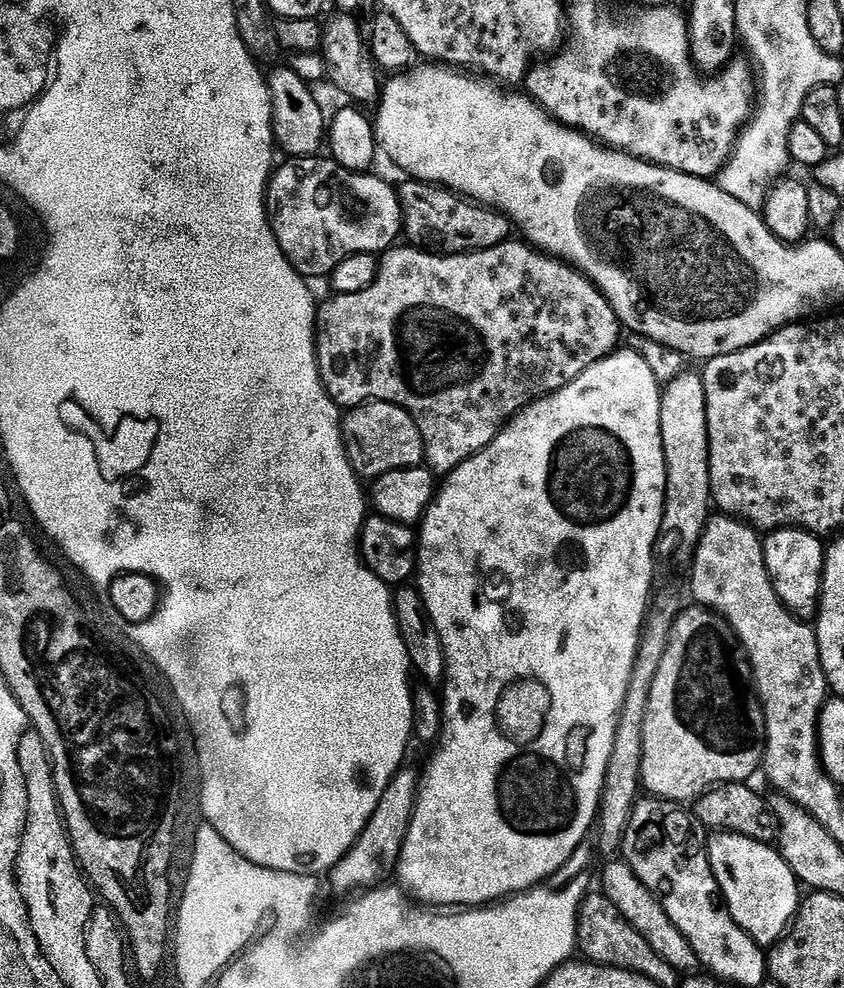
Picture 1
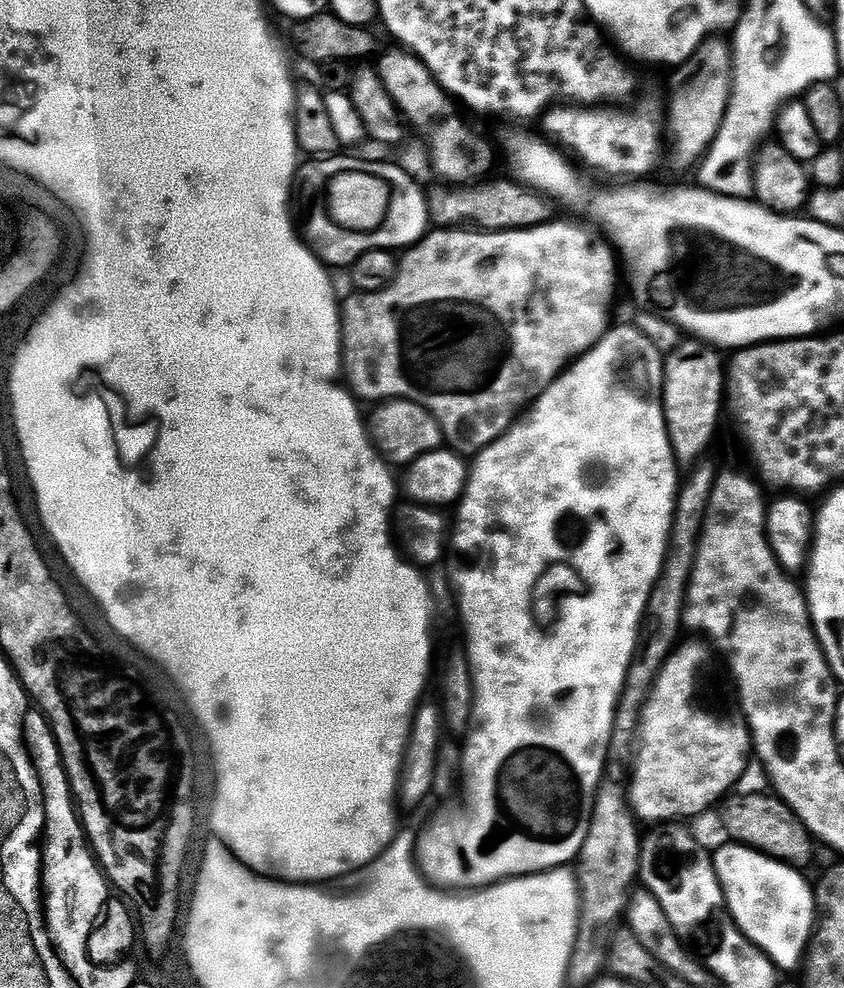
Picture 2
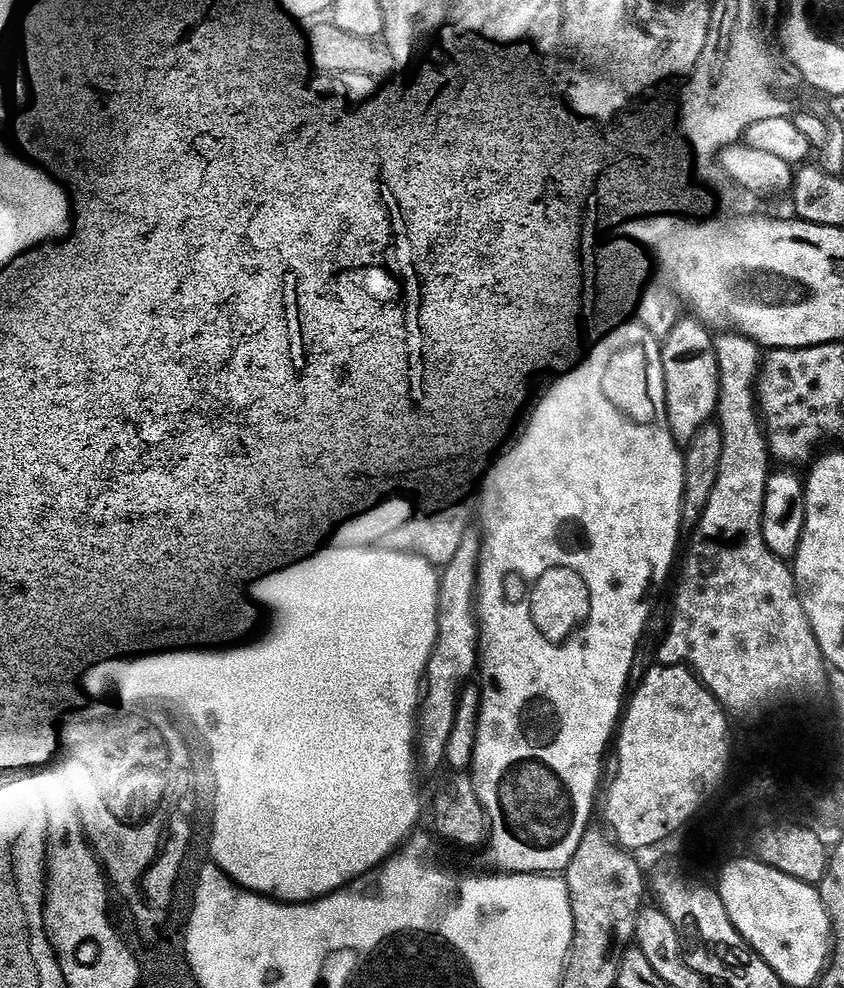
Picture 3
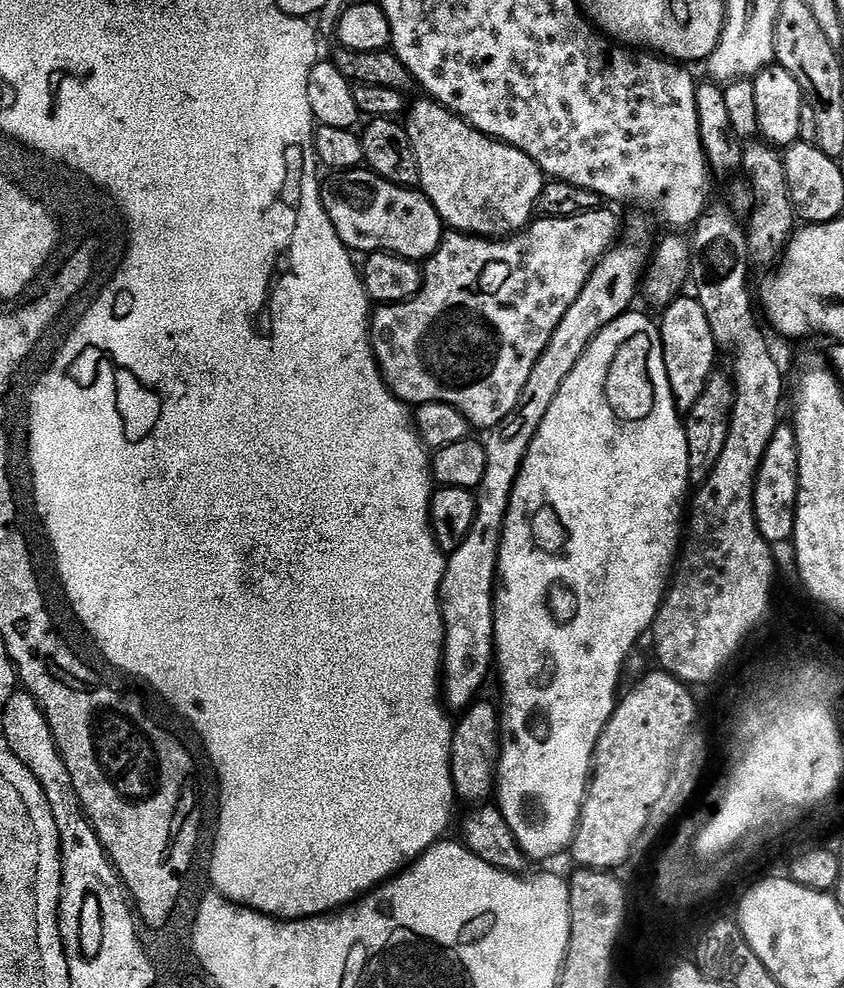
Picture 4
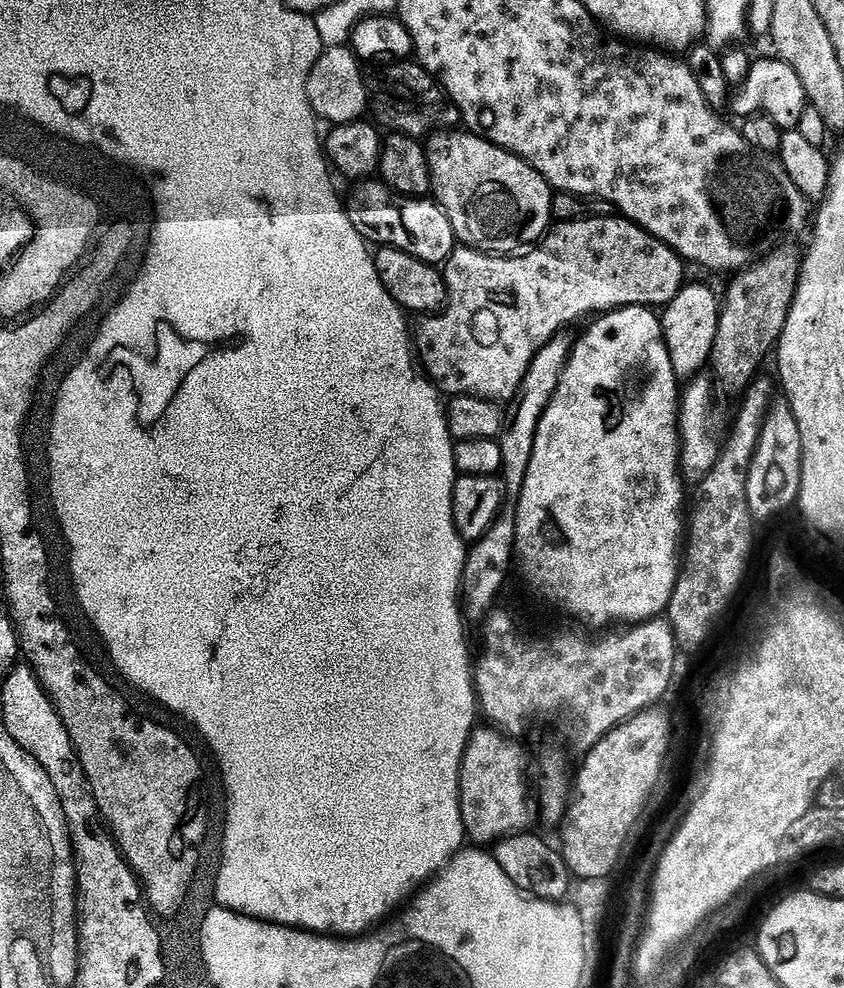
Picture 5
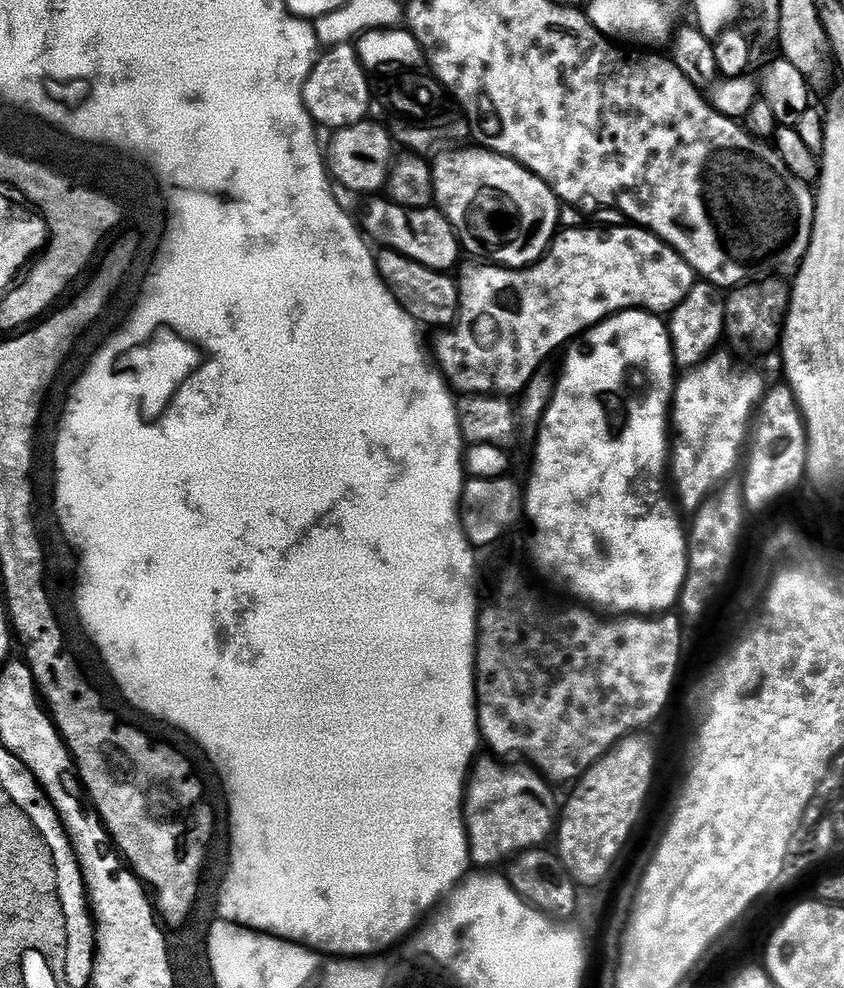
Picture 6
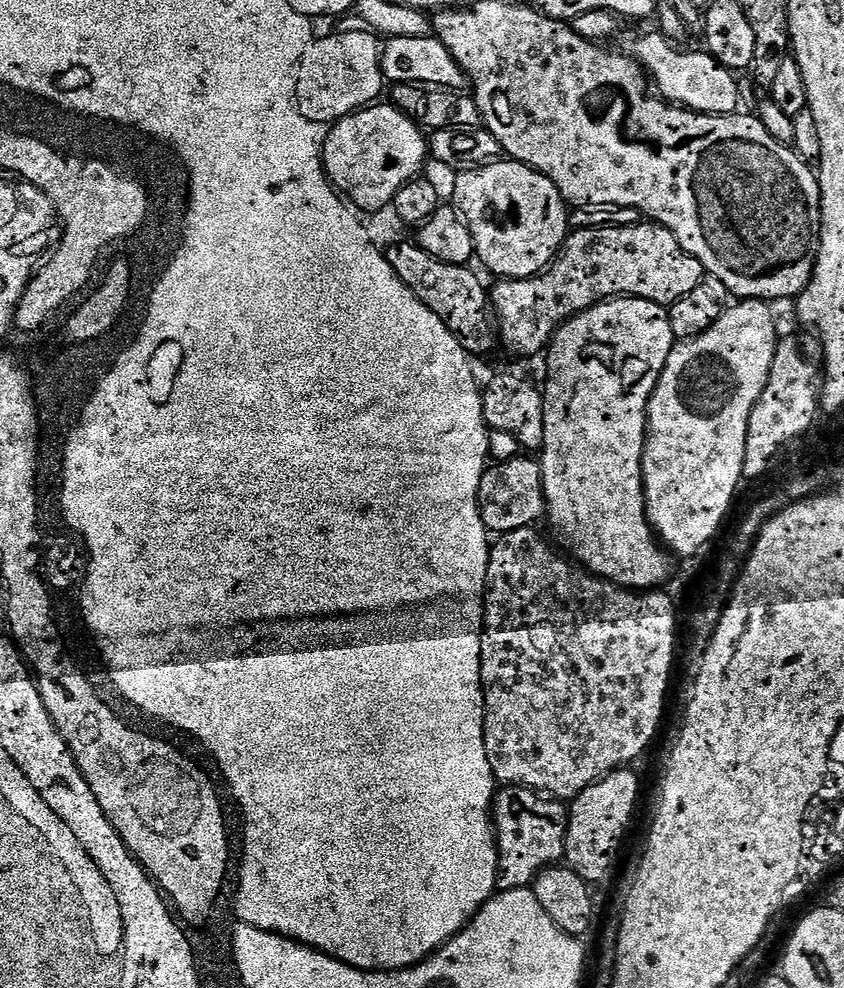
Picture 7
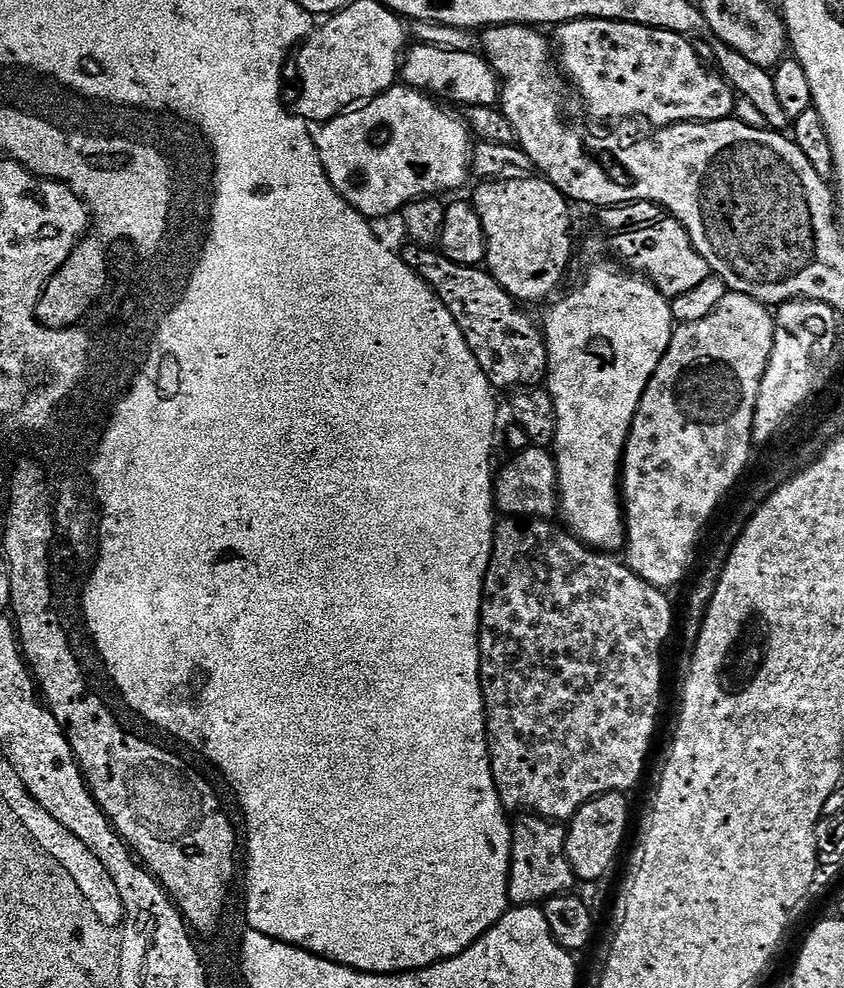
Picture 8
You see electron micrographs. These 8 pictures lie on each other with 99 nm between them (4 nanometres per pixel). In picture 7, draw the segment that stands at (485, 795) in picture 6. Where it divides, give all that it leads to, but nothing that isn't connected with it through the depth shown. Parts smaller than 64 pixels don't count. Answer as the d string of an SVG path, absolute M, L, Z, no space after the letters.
M504 786L492 797L490 813L496 839L496 887L509 892L527 888L544 868L564 860L568 808L563 803L528 788Z

